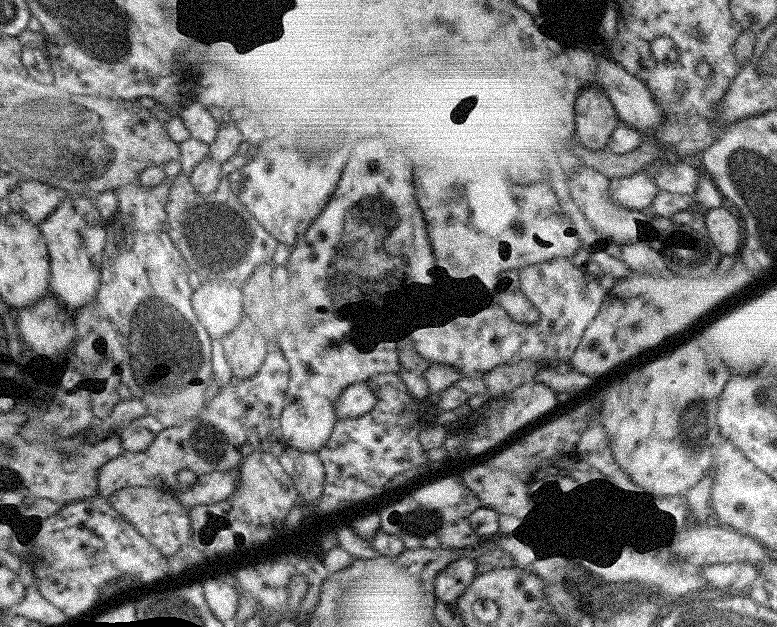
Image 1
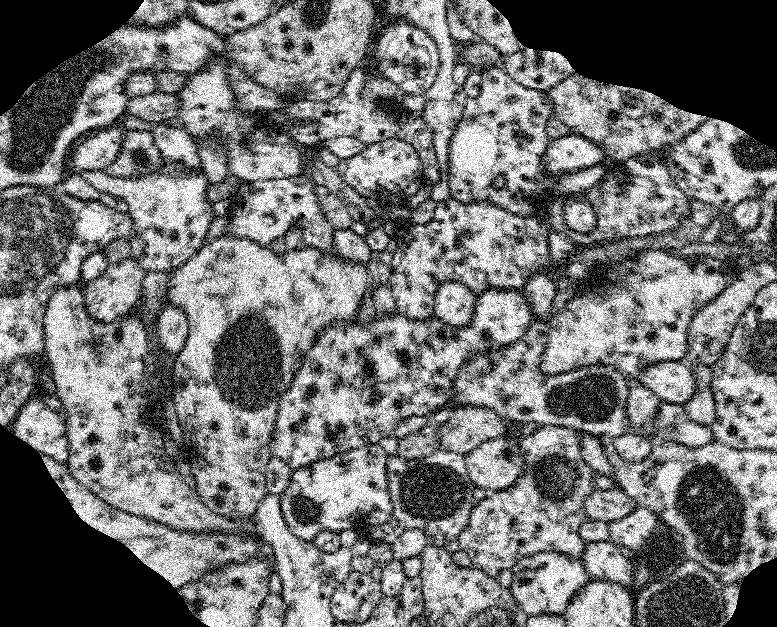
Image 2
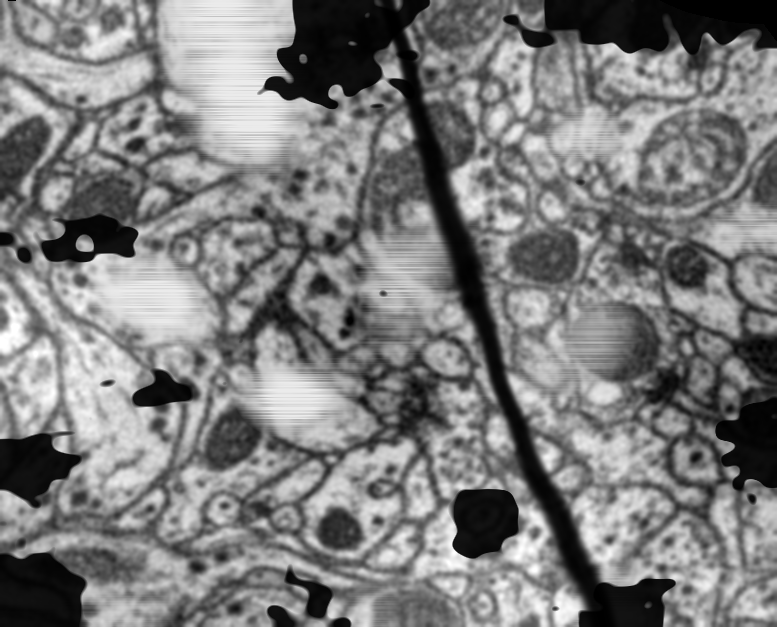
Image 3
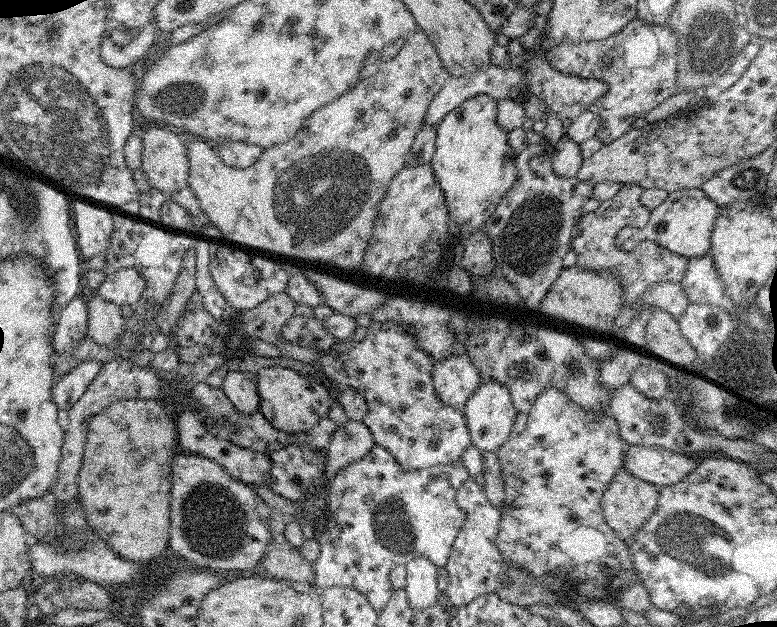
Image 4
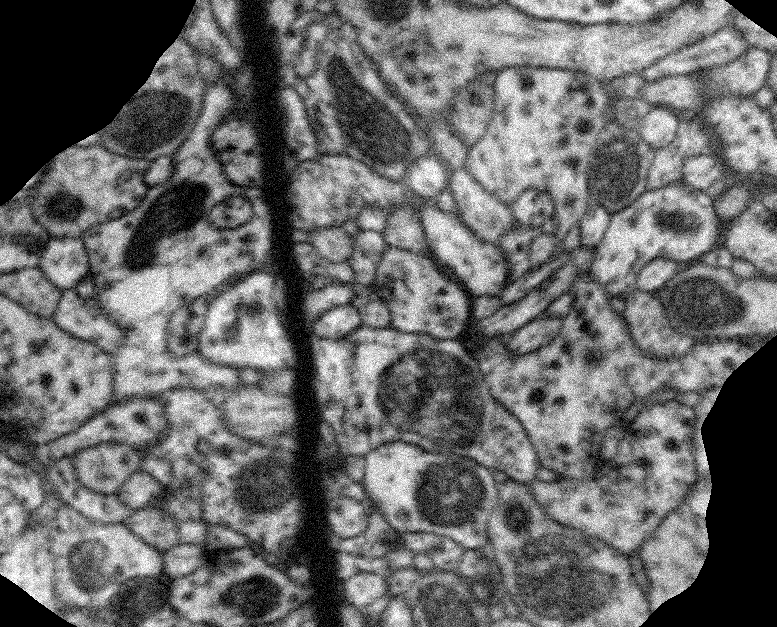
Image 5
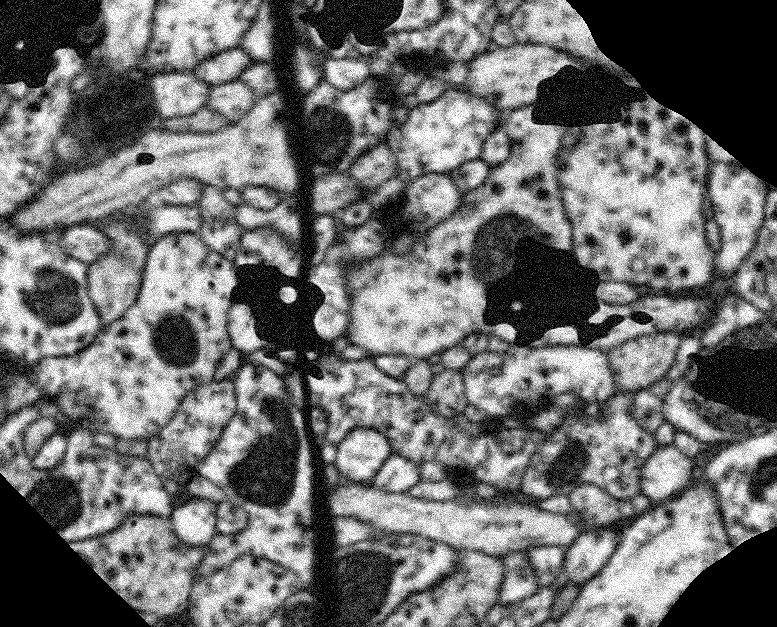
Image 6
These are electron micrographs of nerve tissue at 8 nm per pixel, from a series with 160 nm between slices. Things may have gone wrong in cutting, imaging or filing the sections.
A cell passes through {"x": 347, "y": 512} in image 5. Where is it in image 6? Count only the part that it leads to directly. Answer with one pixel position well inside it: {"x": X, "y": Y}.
{"x": 438, "y": 138}

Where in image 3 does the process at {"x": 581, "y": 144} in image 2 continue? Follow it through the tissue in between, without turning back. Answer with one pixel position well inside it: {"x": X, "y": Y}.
{"x": 420, "y": 503}

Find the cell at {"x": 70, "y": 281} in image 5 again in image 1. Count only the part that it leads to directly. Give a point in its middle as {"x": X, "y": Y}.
{"x": 223, "y": 601}

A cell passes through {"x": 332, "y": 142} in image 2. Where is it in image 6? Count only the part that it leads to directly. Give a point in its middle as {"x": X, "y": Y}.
{"x": 396, "y": 476}

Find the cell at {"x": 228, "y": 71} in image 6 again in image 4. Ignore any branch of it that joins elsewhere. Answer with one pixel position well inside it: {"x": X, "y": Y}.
{"x": 698, "y": 281}

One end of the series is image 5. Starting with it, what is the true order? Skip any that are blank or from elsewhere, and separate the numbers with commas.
5, 3, 1, 2, 4, 6

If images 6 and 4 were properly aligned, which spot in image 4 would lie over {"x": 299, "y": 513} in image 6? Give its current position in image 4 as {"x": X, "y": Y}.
{"x": 357, "y": 535}

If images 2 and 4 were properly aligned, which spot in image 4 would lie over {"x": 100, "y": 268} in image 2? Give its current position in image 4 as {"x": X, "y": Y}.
{"x": 140, "y": 153}

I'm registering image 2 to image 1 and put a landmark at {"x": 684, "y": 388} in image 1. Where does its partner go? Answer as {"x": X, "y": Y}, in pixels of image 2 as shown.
{"x": 276, "y": 50}

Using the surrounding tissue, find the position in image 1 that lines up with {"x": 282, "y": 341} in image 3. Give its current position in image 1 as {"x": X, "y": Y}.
{"x": 531, "y": 380}

